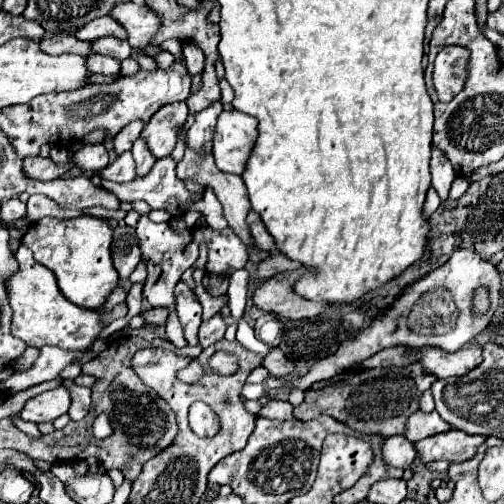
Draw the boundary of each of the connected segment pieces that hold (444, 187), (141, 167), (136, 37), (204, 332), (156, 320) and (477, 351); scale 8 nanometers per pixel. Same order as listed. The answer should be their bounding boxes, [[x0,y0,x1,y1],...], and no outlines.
[[431,147,457,203],[131,139,155,177],[109,1,161,49],[199,313,227,347],[143,307,169,327],[419,345,483,379]]

